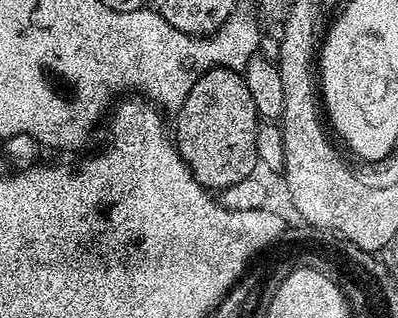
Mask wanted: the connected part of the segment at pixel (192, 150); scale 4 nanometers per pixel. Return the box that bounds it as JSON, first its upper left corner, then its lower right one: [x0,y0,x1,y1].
[175,68,259,190]

